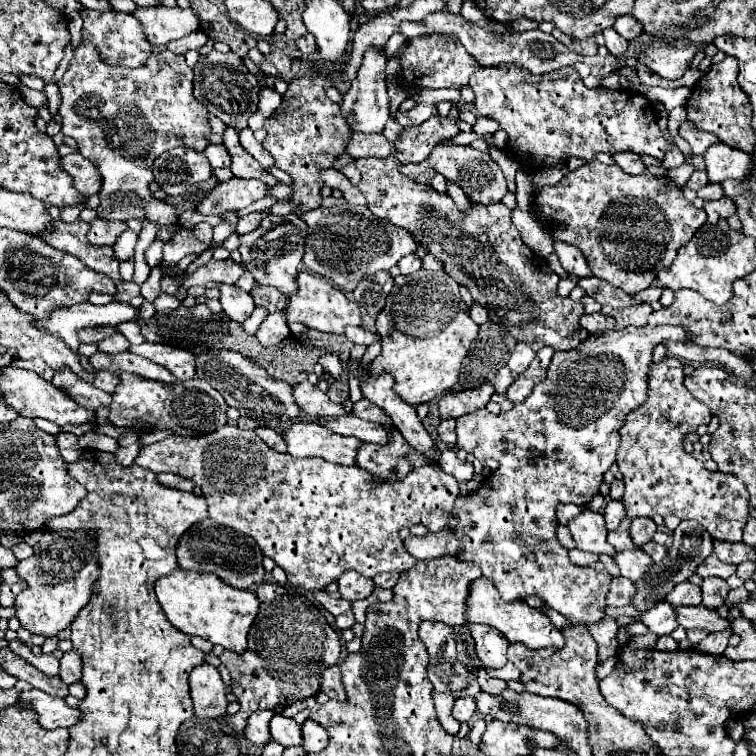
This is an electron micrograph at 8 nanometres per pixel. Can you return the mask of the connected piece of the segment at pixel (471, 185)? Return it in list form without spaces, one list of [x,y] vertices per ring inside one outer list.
[[[454,144],[434,146],[424,162],[420,162],[420,164],[402,164],[400,174],[408,176],[408,178],[414,178],[414,182],[422,182],[426,178],[426,168],[434,170],[436,174],[442,174],[450,182],[456,182],[456,184],[464,182],[464,194],[468,196],[468,200],[476,202],[476,204],[482,204],[482,206],[500,202],[508,194],[506,180],[502,176],[502,170],[498,168],[498,164],[490,158],[490,154],[474,150],[470,146],[454,146]]]

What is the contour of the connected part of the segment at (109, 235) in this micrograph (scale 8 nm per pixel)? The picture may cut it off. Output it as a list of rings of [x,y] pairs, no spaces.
[[[94,218],[90,222],[88,230],[88,242],[94,246],[104,246],[104,244],[114,244],[116,238],[126,230],[126,224],[120,220],[100,220]]]

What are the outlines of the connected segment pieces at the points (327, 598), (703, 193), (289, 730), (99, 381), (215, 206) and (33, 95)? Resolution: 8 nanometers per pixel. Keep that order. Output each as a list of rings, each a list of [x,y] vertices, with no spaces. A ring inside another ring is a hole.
[[[316,590],[314,596],[316,596],[316,600],[318,600],[328,612],[332,612],[334,616],[338,616],[338,614],[342,614],[342,612],[348,612],[348,610],[352,608],[352,604],[350,604],[348,600],[344,600],[344,598],[334,598],[334,596],[328,594],[326,590]]]
[[[706,184],[706,186],[700,188],[696,194],[698,194],[698,198],[702,198],[702,200],[720,200],[720,198],[724,196],[724,190],[722,190],[722,186]]]
[[[276,714],[270,722],[270,736],[272,736],[272,740],[276,740],[278,744],[282,744],[286,748],[302,744],[300,726],[292,718],[286,718],[280,714]]]
[[[96,372],[96,380],[94,380],[94,386],[112,394],[114,388],[118,386],[118,374],[116,372]]]
[[[232,178],[228,182],[220,182],[212,194],[208,194],[200,206],[196,208],[204,216],[220,216],[226,210],[244,210],[252,202],[264,198],[268,194],[268,186],[256,180]]]
[[[22,86],[22,88],[20,88],[20,92],[22,92],[24,100],[26,100],[30,106],[34,106],[34,108],[38,108],[38,106],[44,106],[44,104],[46,104],[46,96],[44,96],[42,92],[38,92],[38,90],[30,90],[30,88]]]

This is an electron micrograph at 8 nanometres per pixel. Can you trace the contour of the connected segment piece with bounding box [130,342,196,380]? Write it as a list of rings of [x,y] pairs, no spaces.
[[[144,342],[140,346],[130,346],[130,352],[164,366],[166,370],[170,370],[170,374],[174,374],[176,380],[190,380],[196,374],[196,356],[190,350],[170,344]]]

